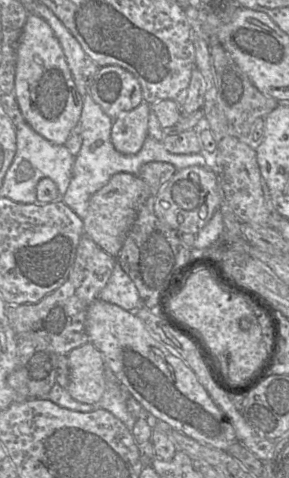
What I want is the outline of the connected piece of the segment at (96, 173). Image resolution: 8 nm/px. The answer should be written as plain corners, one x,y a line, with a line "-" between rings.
87,93
83,96
83,108
79,124
81,126
82,146
74,157
72,175
69,186
61,200
81,219
86,216
88,201
91,196
105,186
110,178
120,172
137,175
140,167
148,162
166,162
183,169
191,166
213,169
213,154
204,150
198,154
172,154
166,150
161,141
148,136
141,150
136,154
122,154
118,152
111,141
113,119

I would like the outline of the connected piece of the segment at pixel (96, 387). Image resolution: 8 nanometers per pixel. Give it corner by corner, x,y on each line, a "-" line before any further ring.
90,342
71,350
67,355
69,384
66,388
76,401
97,403
106,388
105,361

